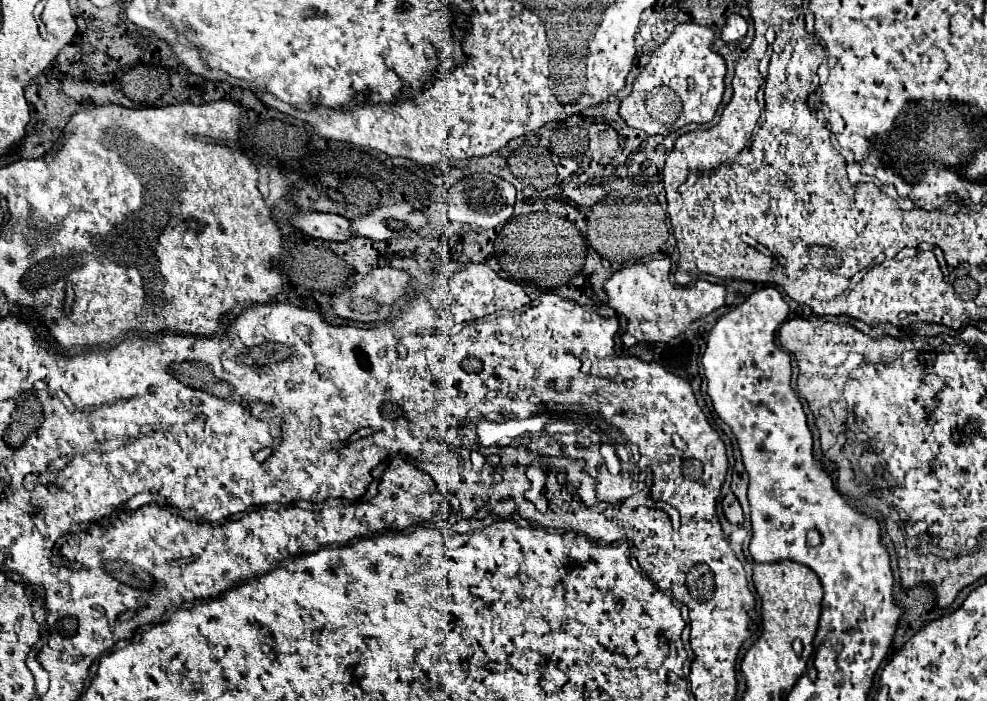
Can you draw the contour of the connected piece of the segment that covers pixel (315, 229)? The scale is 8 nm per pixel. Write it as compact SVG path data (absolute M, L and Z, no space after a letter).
M299 213L293 217L293 225L315 239L325 241L351 239L351 221L335 213Z

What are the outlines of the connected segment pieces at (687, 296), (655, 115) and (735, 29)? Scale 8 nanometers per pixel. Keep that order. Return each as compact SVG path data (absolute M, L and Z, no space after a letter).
M667 256L647 263L627 265L605 281L605 289L609 293L609 307L621 311L629 321L627 332L622 335L624 348L628 349L641 341L671 341L681 335L693 321L709 315L725 303L723 285L699 279L703 283L697 281L691 287L679 287L671 283L670 270L670 257Z
M677 25L673 35L655 49L649 63L641 69L629 97L621 101L619 115L629 127L649 135L669 135L687 123L709 123L723 97L725 61L711 49L713 31L703 25Z
M733 13L733 15L727 17L727 23L721 29L719 41L723 45L729 45L729 43L741 41L745 35L747 35L747 21L739 13Z

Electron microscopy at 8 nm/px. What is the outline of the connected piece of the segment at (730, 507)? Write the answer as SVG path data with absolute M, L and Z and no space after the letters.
M727 493L721 505L723 505L723 513L725 513L729 523L735 523L735 525L743 523L743 509L741 509L741 505L733 493Z

